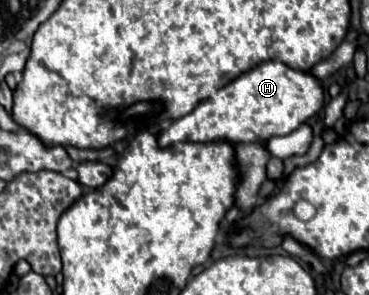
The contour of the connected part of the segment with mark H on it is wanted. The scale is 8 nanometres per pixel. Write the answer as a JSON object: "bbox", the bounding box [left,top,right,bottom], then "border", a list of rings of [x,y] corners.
{"bbox":[157,61,323,147],"border":[[[265,61],[233,79],[233,83],[221,87],[221,91],[213,93],[209,99],[201,101],[189,115],[175,119],[157,135],[157,145],[169,147],[177,141],[229,141],[233,145],[265,143],[275,135],[289,135],[321,109],[323,89],[313,75],[291,69],[281,61]]]}

